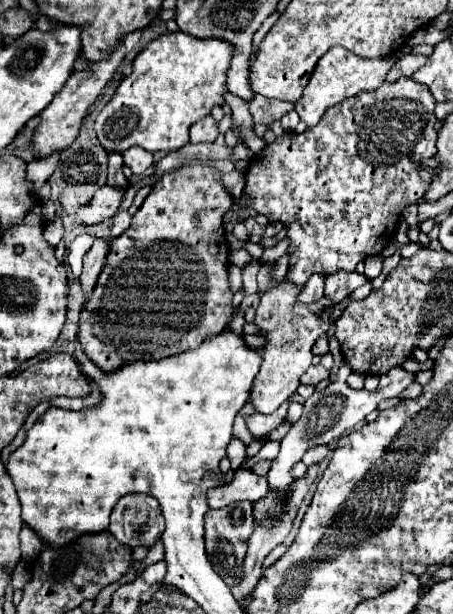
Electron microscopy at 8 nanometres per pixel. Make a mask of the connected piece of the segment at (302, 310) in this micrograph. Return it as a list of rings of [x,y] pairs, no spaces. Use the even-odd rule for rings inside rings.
[[[283,280],[273,290],[267,290],[257,306],[255,324],[259,334],[267,338],[267,344],[261,350],[261,372],[257,374],[251,390],[251,404],[259,414],[275,412],[283,402],[289,400],[291,394],[295,394],[301,374],[311,366],[311,346],[329,330],[329,312],[325,310],[331,310],[333,304],[323,298],[321,304],[299,306],[297,296],[301,288],[303,286],[293,286],[289,280]]]

